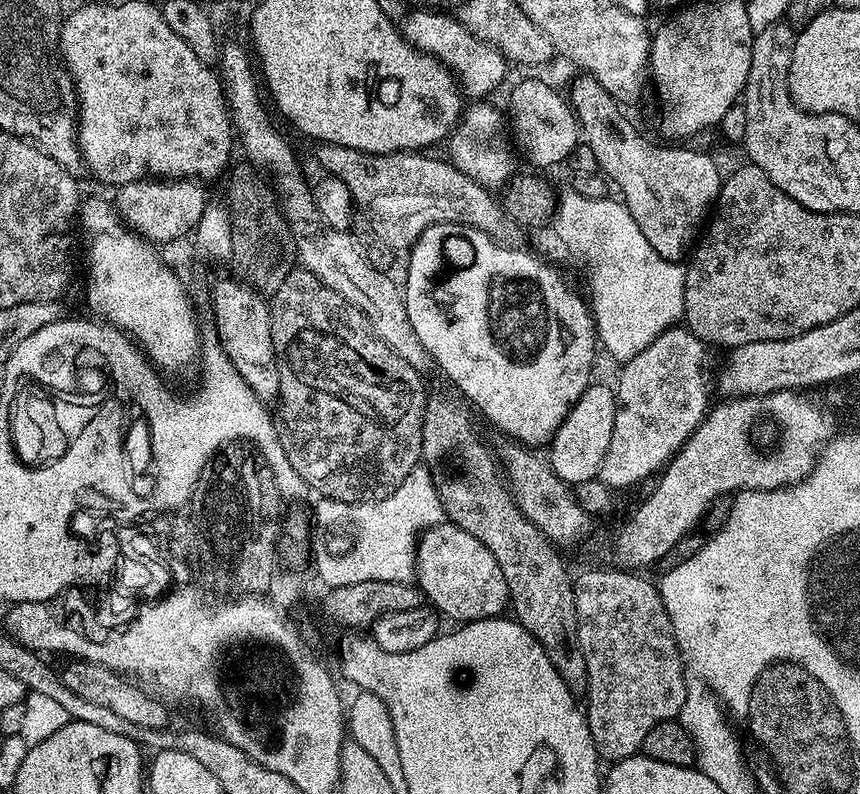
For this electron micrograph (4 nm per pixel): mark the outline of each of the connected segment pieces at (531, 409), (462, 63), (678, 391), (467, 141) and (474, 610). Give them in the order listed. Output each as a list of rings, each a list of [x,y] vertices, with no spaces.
[[[435,224],[434,226],[430,226],[421,234],[417,239],[416,243],[412,245],[410,251],[407,253],[408,256],[408,277],[405,278],[404,284],[402,280],[402,291],[404,294],[404,301],[406,302],[406,314],[410,318],[410,326],[414,326],[414,334],[418,334],[418,342],[422,342],[422,346],[426,346],[426,350],[429,354],[432,355],[432,362],[433,365],[438,369],[441,368],[442,371],[448,375],[448,380],[452,384],[456,384],[456,388],[458,391],[461,392],[459,395],[463,397],[465,401],[477,413],[478,411],[481,412],[482,415],[485,416],[486,419],[489,420],[490,423],[493,424],[496,428],[501,428],[504,431],[503,435],[505,437],[518,440],[521,444],[525,446],[537,446],[536,444],[542,444],[542,446],[547,445],[549,441],[554,436],[555,432],[558,430],[560,424],[566,418],[568,412],[571,410],[575,403],[578,402],[581,395],[587,390],[588,386],[590,385],[590,381],[593,379],[592,376],[592,363],[596,360],[596,348],[598,352],[598,337],[596,335],[596,325],[595,323],[590,322],[590,304],[587,299],[584,300],[582,297],[579,296],[578,293],[575,292],[574,289],[568,285],[568,280],[566,277],[563,276],[562,273],[559,272],[558,269],[555,268],[552,263],[549,262],[543,255],[535,256],[532,252],[527,252],[524,248],[516,248],[520,246],[513,246],[511,243],[508,242],[501,242],[498,240],[492,239],[492,237],[488,236],[487,233],[483,232],[482,230],[478,230],[477,228],[471,228],[470,226],[466,226],[465,224]]]
[[[417,7],[417,12],[408,12],[398,27],[404,37],[419,52],[438,58],[456,77],[465,97],[488,98],[492,91],[504,80],[510,69],[510,61],[500,53],[500,49],[478,38],[455,15],[445,14],[440,10]]]
[[[673,326],[668,328],[654,342],[650,342],[650,346],[642,349],[634,358],[630,358],[623,365],[624,368],[620,372],[620,385],[615,385],[614,391],[616,395],[616,417],[614,418],[614,430],[610,437],[609,449],[606,450],[606,456],[602,459],[600,473],[598,478],[603,484],[609,486],[617,486],[616,484],[640,484],[647,476],[655,477],[667,465],[668,461],[679,452],[680,447],[687,442],[690,434],[694,429],[704,421],[706,413],[709,411],[708,404],[708,384],[710,388],[710,376],[708,380],[708,348],[709,345],[703,340],[699,340],[693,332],[689,332],[687,327]]]
[[[472,102],[465,107],[464,115],[460,117],[455,132],[447,141],[446,147],[449,152],[447,155],[451,163],[479,184],[483,184],[485,188],[500,190],[517,175],[517,153],[510,147],[510,132],[506,127],[505,113],[503,111],[500,113],[494,105],[488,103],[492,102]]]
[[[441,522],[433,528],[426,528],[420,533],[420,539],[416,542],[416,575],[415,583],[421,593],[426,597],[427,603],[441,617],[449,616],[452,622],[467,622],[470,620],[488,620],[491,616],[498,616],[509,607],[508,587],[506,578],[502,574],[502,566],[490,554],[474,534],[466,534],[466,530],[459,528],[451,522]]]

